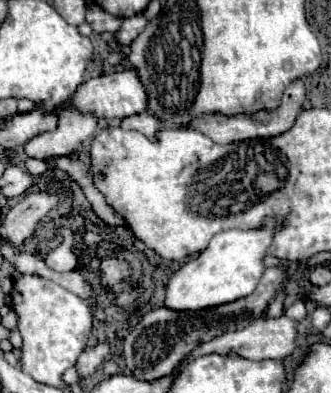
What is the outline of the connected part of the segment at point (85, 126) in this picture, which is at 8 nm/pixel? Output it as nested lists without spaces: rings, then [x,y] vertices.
[[[66,109],[60,115],[56,131],[46,131],[34,137],[30,143],[24,145],[24,153],[42,161],[48,161],[58,155],[70,155],[84,139],[94,135],[96,121],[98,119],[90,113]]]

